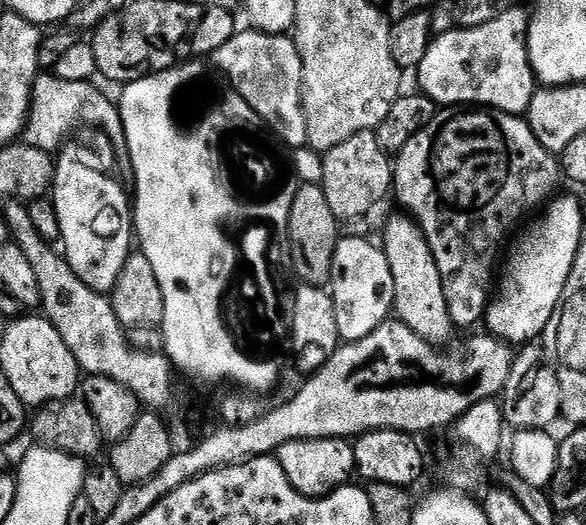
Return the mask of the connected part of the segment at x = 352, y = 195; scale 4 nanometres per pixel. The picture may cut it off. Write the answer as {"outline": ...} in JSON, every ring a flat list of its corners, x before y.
{"outline":[[363,130,350,140,323,151,322,180,318,184,326,192,326,200,334,216,341,223,348,224,355,218,364,218,384,197,394,190,394,162,389,154,378,144,375,130]]}

